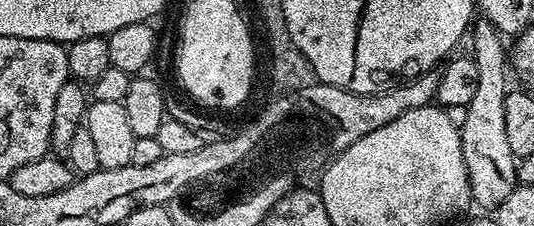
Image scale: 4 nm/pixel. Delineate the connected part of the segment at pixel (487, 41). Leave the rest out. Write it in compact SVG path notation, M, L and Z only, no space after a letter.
M480 21L471 28L470 40L472 39L471 58L476 65L476 88L474 97L469 101L467 107L463 108L462 115L464 120L459 120L460 140L462 141L462 157L466 161L468 170L468 180L472 190L472 203L475 206L488 207L494 209L518 185L517 180L517 160L510 153L510 145L506 141L506 97L510 90L507 75L510 75L510 61L506 56L506 47L504 51L505 36L501 35L500 30L492 23Z

